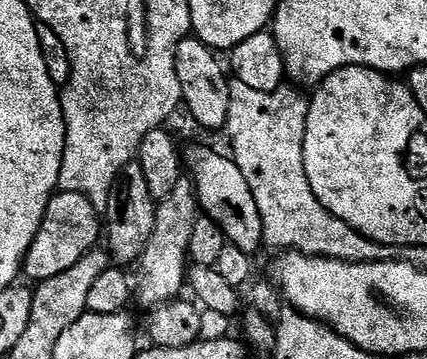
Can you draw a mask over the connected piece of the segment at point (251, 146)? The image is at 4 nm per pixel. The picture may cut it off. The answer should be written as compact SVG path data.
M233 78L229 85L229 117L225 132L232 141L232 158L234 164L244 173L244 181L248 181L248 189L256 197L256 209L260 209L262 222L262 238L265 246L303 251L306 255L319 255L329 259L346 259L350 263L368 263L376 259L395 258L395 248L385 247L382 243L373 243L368 237L356 233L352 225L340 221L312 193L312 185L308 185L308 177L304 169L304 133L306 118L310 104L307 96L294 85L283 85L276 90L260 91L249 88L244 82Z

